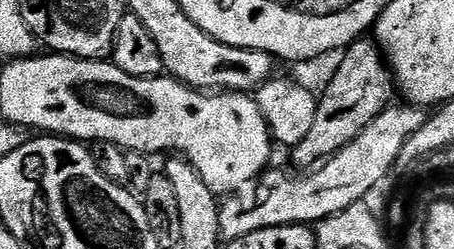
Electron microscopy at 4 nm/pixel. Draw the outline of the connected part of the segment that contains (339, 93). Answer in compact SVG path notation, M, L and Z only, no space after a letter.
M359 39L341 54L342 62L330 77L326 90L318 97L316 119L308 136L293 146L294 165L298 171L310 171L322 164L327 157L340 152L348 143L356 140L361 133L389 109L396 97L396 82L386 58L382 56L377 40Z

